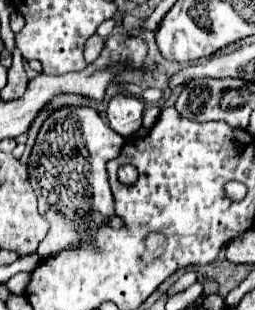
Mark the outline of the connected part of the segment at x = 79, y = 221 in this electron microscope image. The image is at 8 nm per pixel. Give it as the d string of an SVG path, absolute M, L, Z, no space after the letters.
M62 107L42 123L28 159L28 175L38 195L40 213L50 223L50 231L36 251L40 259L72 247L76 235L88 239L100 223L106 223L106 217L114 215L106 161L120 155L124 141L126 139L116 135L92 107Z

